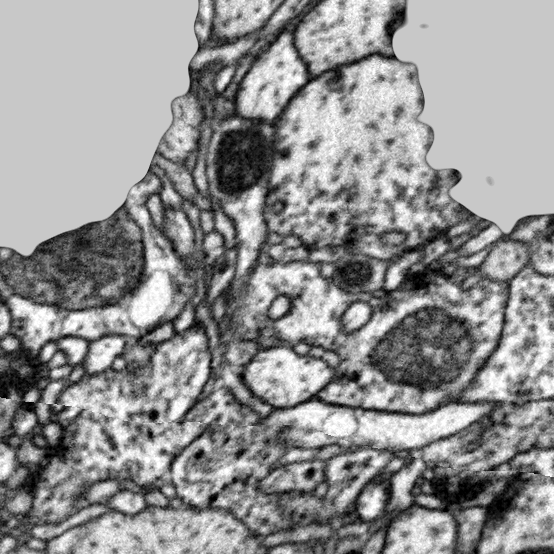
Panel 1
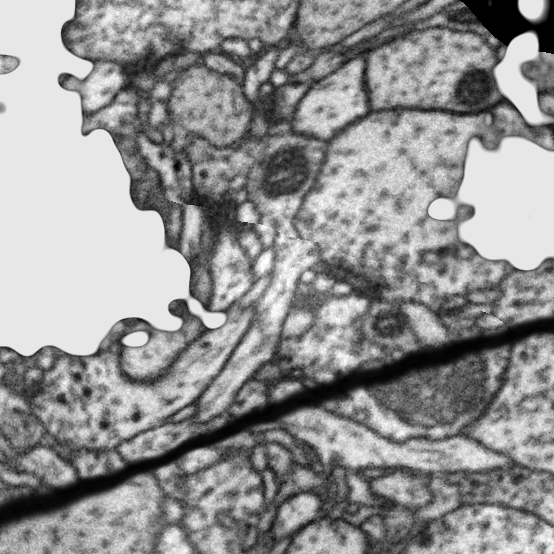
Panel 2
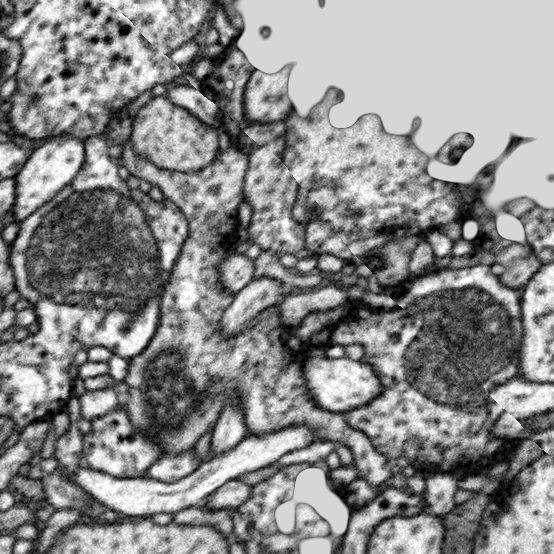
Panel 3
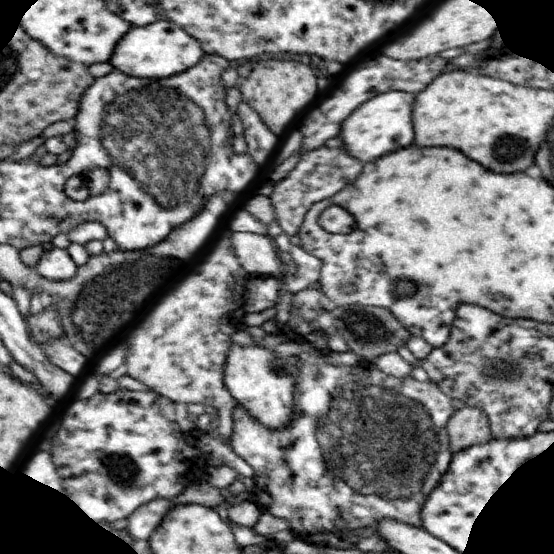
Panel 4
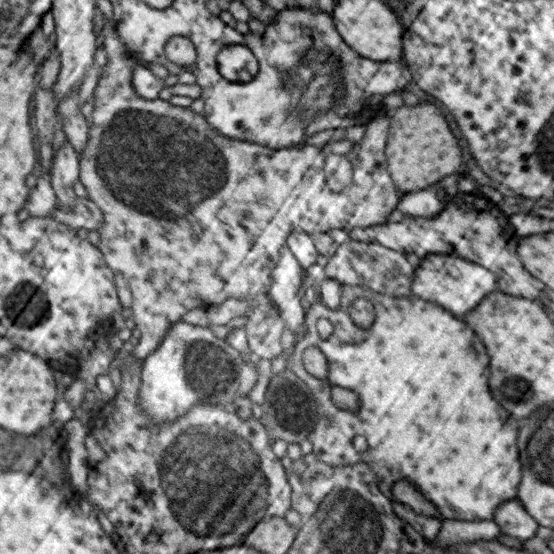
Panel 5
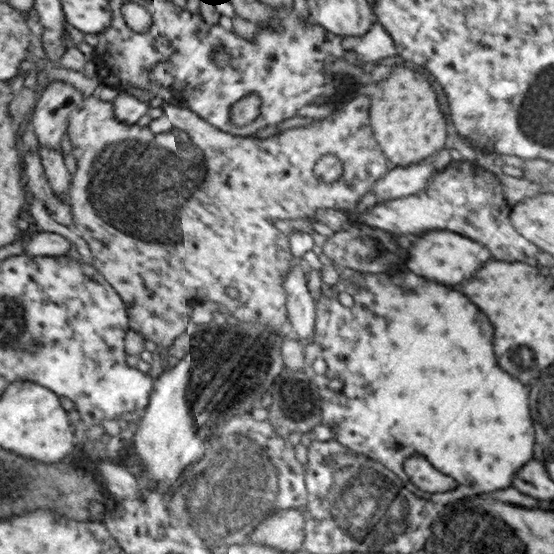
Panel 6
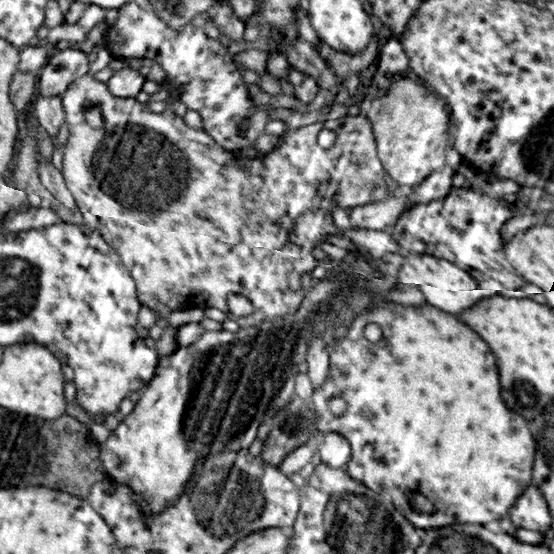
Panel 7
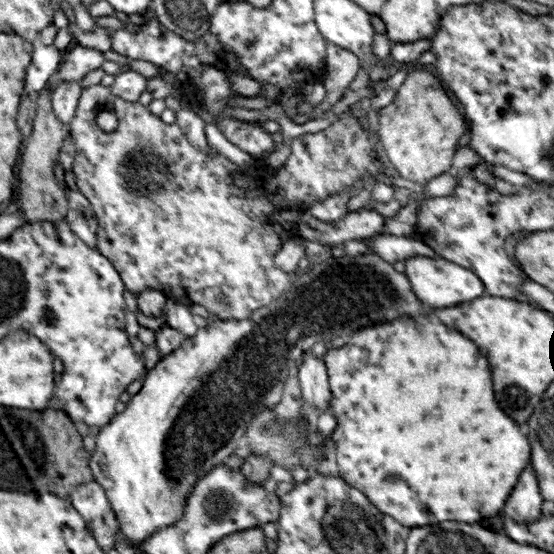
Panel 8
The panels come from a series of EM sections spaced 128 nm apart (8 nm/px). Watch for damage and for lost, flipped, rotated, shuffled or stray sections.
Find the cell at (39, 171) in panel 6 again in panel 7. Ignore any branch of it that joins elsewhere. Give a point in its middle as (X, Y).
(54, 180)

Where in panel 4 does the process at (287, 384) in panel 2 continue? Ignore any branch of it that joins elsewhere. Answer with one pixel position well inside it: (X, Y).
(259, 379)

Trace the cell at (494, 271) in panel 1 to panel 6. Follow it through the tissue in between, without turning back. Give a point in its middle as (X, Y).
(284, 531)

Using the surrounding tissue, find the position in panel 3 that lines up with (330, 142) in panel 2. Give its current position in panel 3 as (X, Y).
(285, 117)

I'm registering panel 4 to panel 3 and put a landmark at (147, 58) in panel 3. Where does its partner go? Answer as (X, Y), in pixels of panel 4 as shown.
(318, 25)

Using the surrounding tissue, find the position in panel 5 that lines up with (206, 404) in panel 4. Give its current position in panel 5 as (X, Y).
(131, 325)

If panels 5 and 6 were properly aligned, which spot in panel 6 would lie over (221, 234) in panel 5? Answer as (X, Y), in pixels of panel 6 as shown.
(216, 225)

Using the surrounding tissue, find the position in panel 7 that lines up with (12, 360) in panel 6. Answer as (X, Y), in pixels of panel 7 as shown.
(15, 326)

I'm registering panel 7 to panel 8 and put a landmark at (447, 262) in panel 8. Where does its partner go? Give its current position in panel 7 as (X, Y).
(437, 260)

